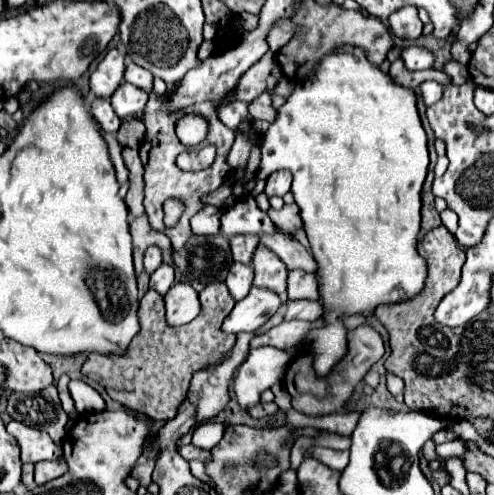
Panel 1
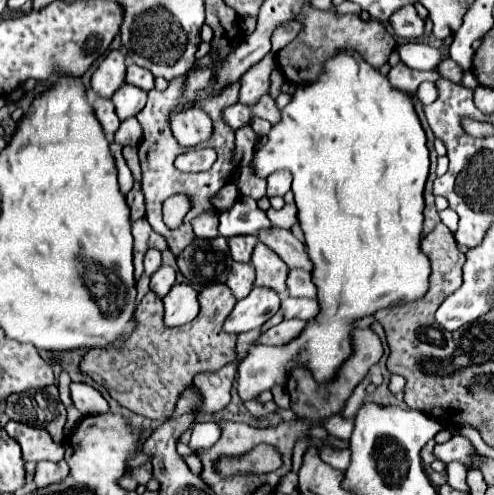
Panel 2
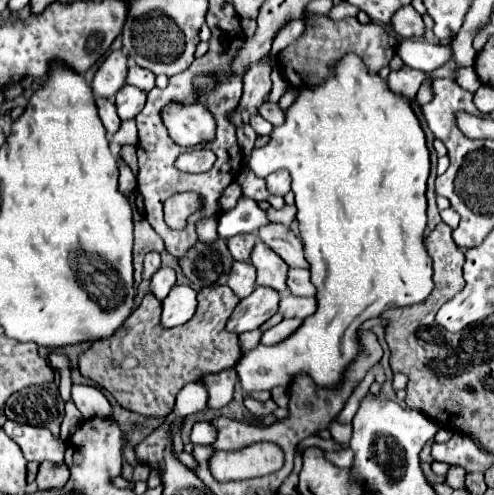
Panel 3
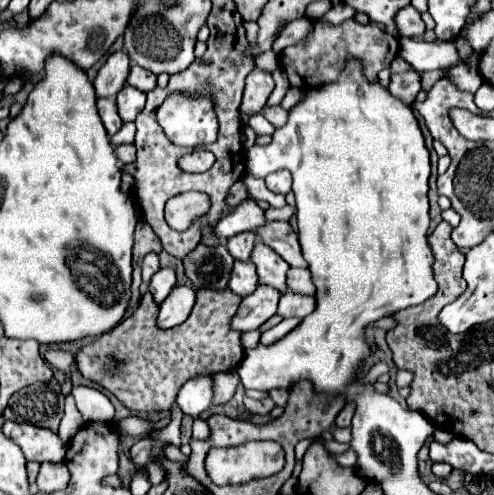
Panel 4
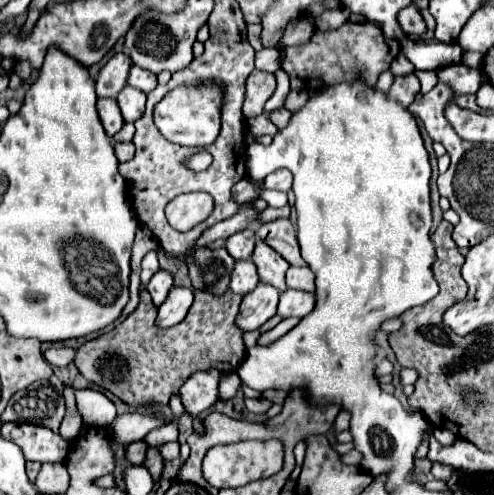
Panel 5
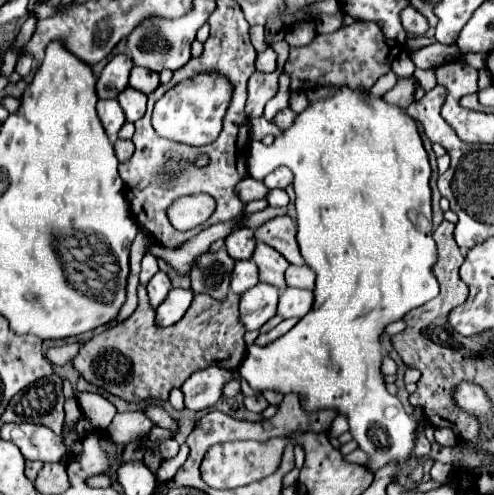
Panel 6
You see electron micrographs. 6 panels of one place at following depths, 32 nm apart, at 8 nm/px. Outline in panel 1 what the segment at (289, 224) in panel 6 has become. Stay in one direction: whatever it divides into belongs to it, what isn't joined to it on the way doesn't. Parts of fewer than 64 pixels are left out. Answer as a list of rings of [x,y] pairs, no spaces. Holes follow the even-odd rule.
[[[284,232],[260,234],[260,242],[268,246],[288,266],[288,270],[294,270],[294,268],[302,268],[306,272],[316,270],[316,262],[312,260],[310,252],[298,240],[292,240]]]

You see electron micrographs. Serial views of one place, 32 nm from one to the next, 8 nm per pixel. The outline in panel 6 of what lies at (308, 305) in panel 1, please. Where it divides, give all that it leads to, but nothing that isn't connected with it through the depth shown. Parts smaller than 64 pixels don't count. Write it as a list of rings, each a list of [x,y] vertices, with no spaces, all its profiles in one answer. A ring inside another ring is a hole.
[[[286,288],[280,294],[280,302],[278,302],[278,314],[282,318],[302,318],[304,314],[310,312],[312,308],[312,292],[310,290],[300,290],[300,288]]]

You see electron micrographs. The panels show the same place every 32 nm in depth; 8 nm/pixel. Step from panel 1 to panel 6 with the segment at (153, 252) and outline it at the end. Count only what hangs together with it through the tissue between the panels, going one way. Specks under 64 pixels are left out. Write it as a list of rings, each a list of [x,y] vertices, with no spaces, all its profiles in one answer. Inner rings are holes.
[[[144,256],[142,258],[142,272],[140,272],[140,284],[146,286],[148,280],[158,272],[158,264],[156,264],[156,258],[152,256]]]

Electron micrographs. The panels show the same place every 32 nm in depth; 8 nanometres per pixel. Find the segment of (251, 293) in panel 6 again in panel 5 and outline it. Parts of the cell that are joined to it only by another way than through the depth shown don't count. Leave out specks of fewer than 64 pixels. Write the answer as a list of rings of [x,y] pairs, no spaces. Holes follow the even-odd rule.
[[[260,282],[252,292],[242,296],[238,326],[242,330],[258,330],[266,320],[276,314],[278,306],[278,290]]]

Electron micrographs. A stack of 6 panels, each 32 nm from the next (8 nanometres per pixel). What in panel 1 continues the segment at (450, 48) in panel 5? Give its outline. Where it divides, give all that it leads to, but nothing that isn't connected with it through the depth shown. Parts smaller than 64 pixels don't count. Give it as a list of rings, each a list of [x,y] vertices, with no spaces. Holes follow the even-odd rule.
[[[408,46],[402,50],[402,58],[408,70],[428,70],[434,66],[436,56],[424,46]]]

